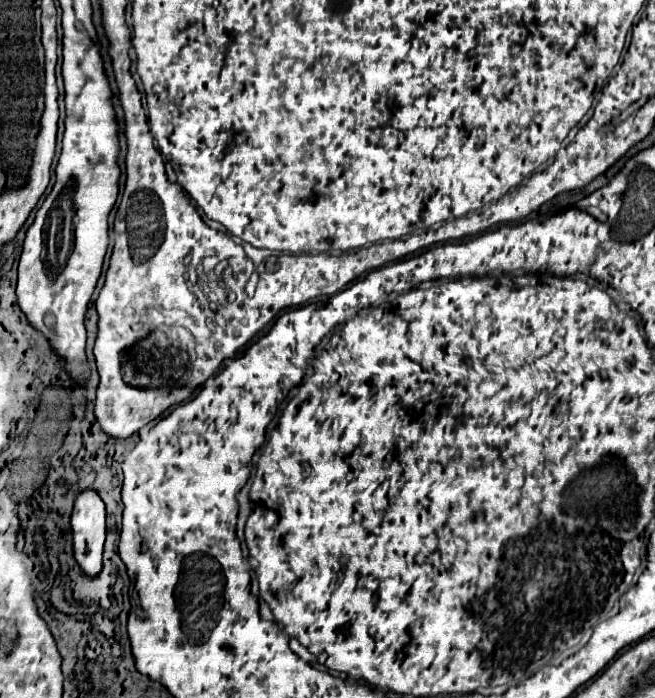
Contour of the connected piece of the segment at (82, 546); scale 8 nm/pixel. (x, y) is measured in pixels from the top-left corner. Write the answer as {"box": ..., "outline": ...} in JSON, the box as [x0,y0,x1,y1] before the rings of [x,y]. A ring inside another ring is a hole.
{"box":[71,490,105,576],"outline":[[[83,490],[71,514],[75,560],[89,576],[99,574],[105,542],[105,504],[97,490]]]}

